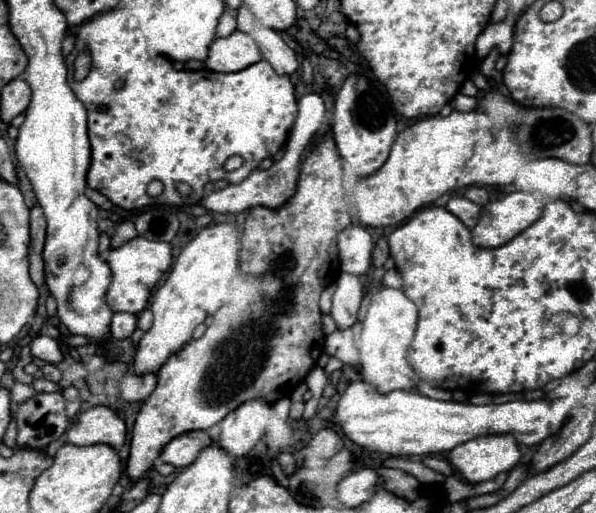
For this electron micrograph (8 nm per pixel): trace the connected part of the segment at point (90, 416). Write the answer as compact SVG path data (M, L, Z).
M95 405L85 413L79 413L67 431L67 439L73 445L107 443L119 449L125 443L125 421L105 405Z

